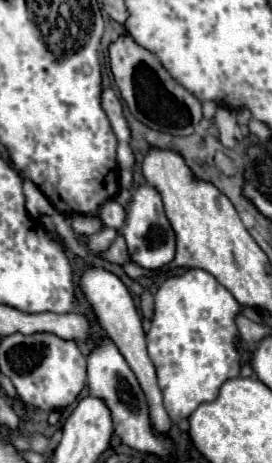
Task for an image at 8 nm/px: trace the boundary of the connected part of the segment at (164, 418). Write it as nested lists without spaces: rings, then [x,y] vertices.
[[[88,265],[82,271],[80,289],[82,289],[82,295],[88,301],[98,325],[116,343],[116,347],[120,349],[120,353],[124,355],[124,359],[132,367],[134,375],[138,377],[140,387],[142,387],[142,391],[146,395],[146,401],[148,401],[152,431],[158,433],[158,435],[166,435],[172,427],[172,421],[170,421],[170,417],[164,409],[164,403],[162,403],[162,393],[160,393],[160,387],[158,387],[158,381],[156,381],[156,369],[154,369],[154,365],[152,365],[152,361],[146,353],[146,335],[144,335],[144,329],[142,329],[142,319],[136,311],[136,305],[134,305],[134,299],[132,299],[130,291],[126,289],[126,285],[114,273],[106,271],[102,267],[92,267],[92,265]]]

